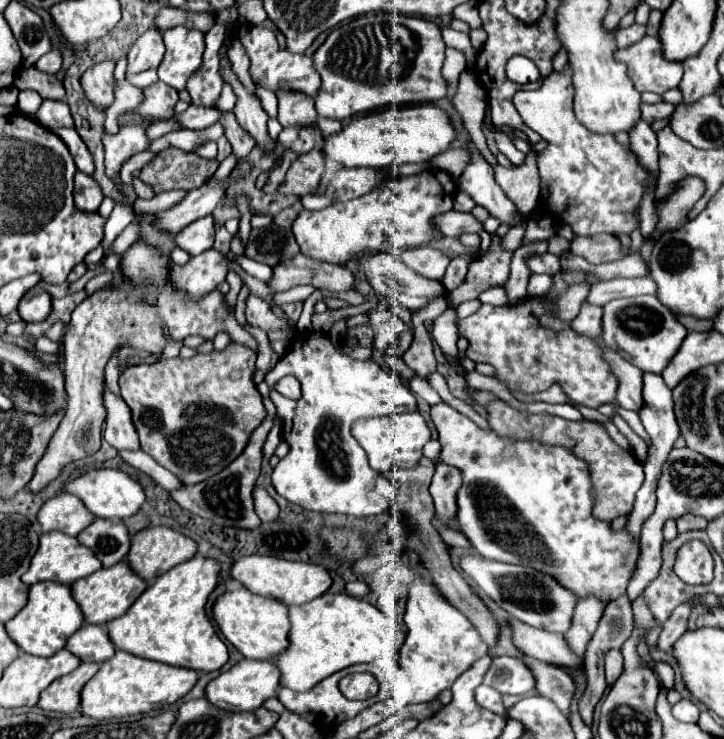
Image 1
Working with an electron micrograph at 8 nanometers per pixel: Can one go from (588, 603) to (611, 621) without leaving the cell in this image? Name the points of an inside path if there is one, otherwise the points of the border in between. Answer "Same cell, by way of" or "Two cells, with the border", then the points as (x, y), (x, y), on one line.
Two cells, with the border (584, 658), (587, 645), (589, 644), (591, 637), (593, 637), (595, 631), (597, 630), (599, 621), (603, 616), (605, 607), (608, 605), (608, 602)

